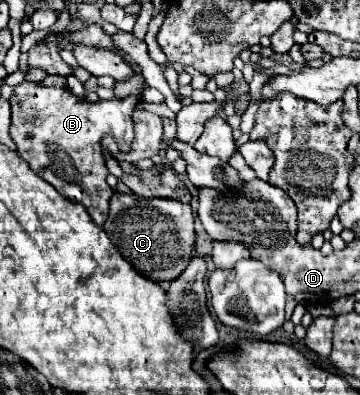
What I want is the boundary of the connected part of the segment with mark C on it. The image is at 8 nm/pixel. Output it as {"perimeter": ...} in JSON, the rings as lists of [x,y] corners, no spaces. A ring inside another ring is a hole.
{"perimeter":[[[115,192],[111,196],[109,218],[103,228],[107,236],[113,238],[111,242],[121,252],[121,256],[133,268],[137,268],[139,274],[155,282],[177,278],[193,258],[195,228],[189,204],[165,198],[145,200],[135,196],[133,192]]]}

